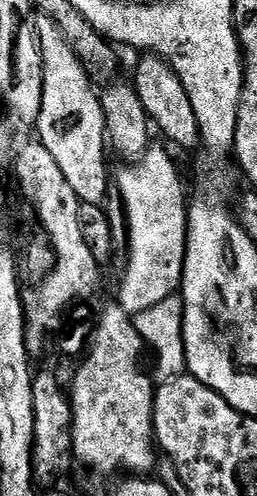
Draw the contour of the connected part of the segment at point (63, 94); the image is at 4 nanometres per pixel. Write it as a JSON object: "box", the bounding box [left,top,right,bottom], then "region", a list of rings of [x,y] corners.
{"box":[34,18,110,204],"region":[[[37,18],[36,32],[42,45],[44,66],[42,109],[34,124],[35,130],[40,130],[38,138],[46,149],[50,149],[54,161],[58,161],[58,169],[62,169],[66,181],[70,181],[80,202],[103,204],[110,186],[110,171],[108,175],[108,167],[104,164],[106,132],[97,88],[92,88],[93,80],[88,70],[80,64],[80,59],[66,37],[62,37],[62,29],[58,29],[54,20]]]}

